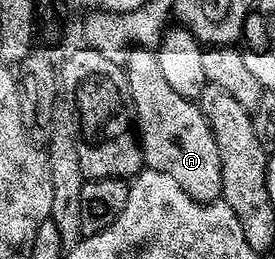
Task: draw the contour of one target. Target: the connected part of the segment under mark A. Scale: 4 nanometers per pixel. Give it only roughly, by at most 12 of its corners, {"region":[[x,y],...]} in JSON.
{"region":[[154,51],[125,71],[144,165],[199,204],[223,195],[221,154],[198,103]]}

